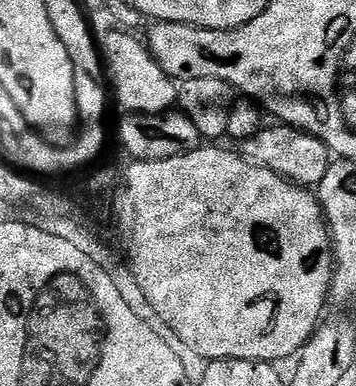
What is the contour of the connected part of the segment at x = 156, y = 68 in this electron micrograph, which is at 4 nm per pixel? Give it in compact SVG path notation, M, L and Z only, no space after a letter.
M112 28L102 38L102 58L106 63L106 74L112 77L112 86L116 89L116 98L125 107L125 111L133 114L163 114L176 106L177 83L154 60L147 45L140 42L135 33Z

